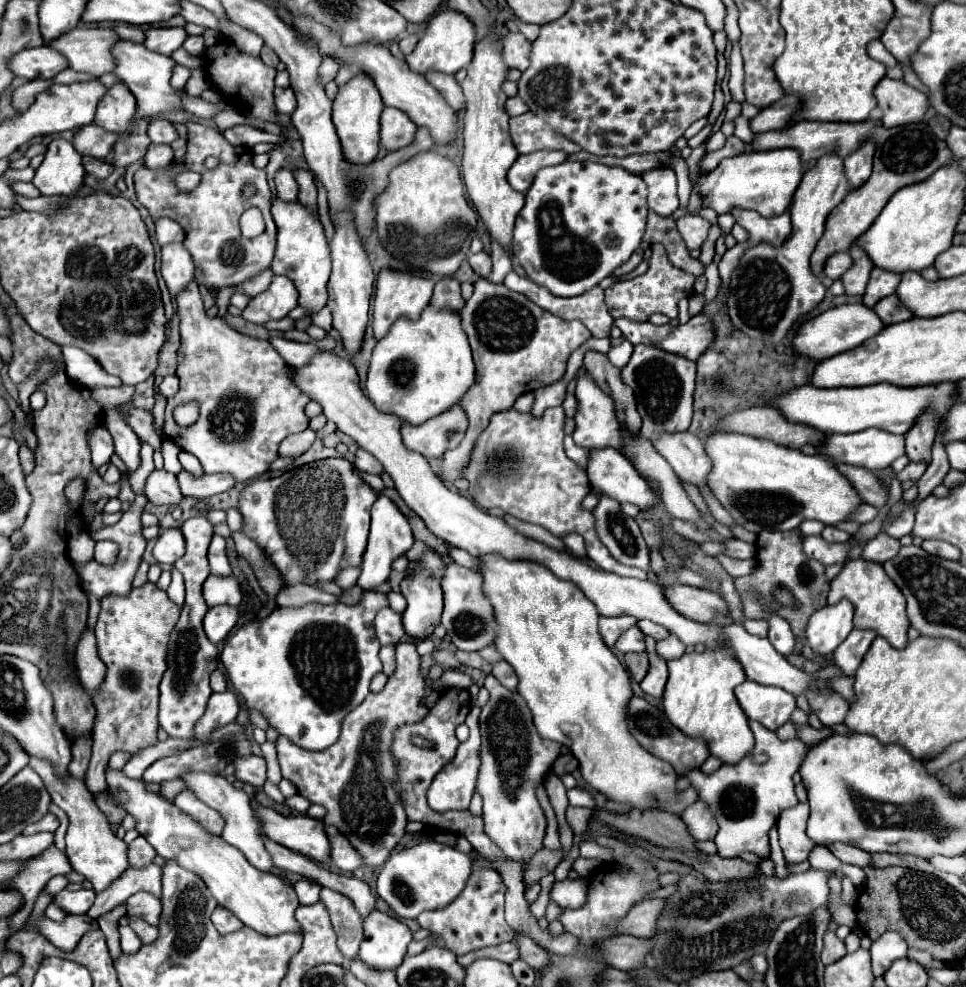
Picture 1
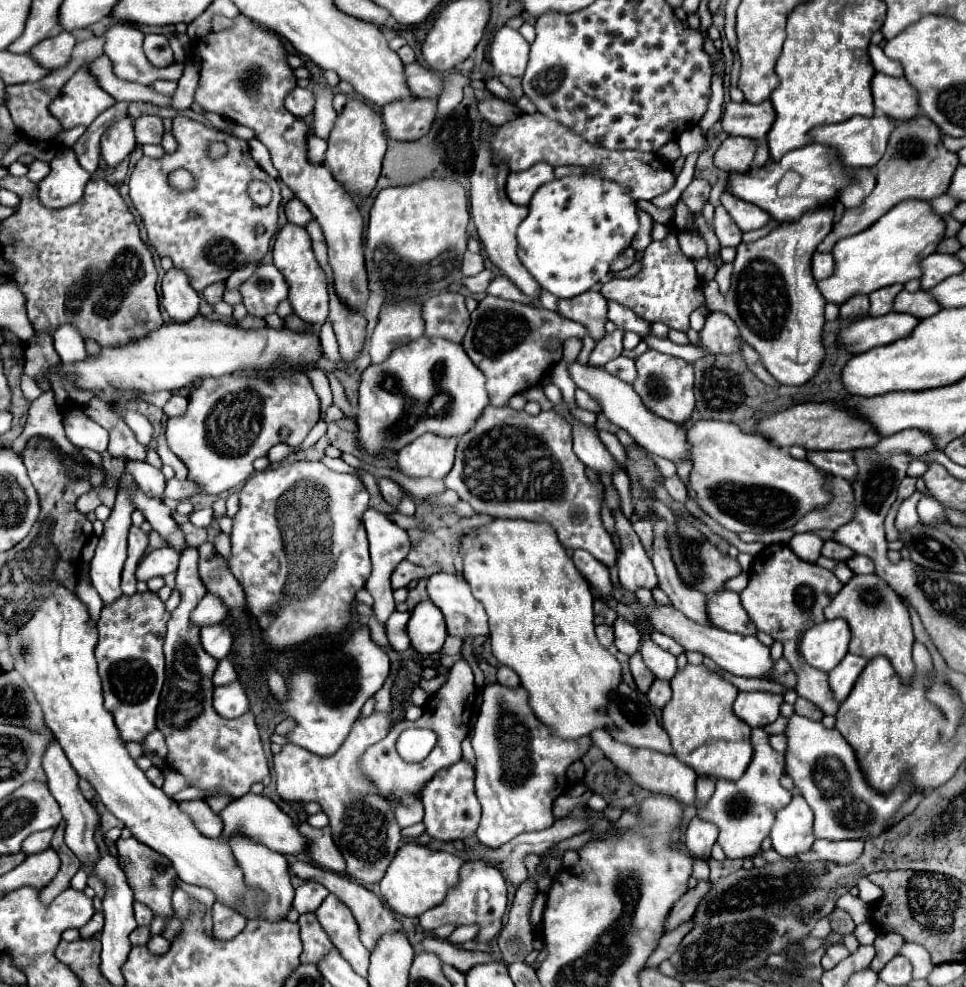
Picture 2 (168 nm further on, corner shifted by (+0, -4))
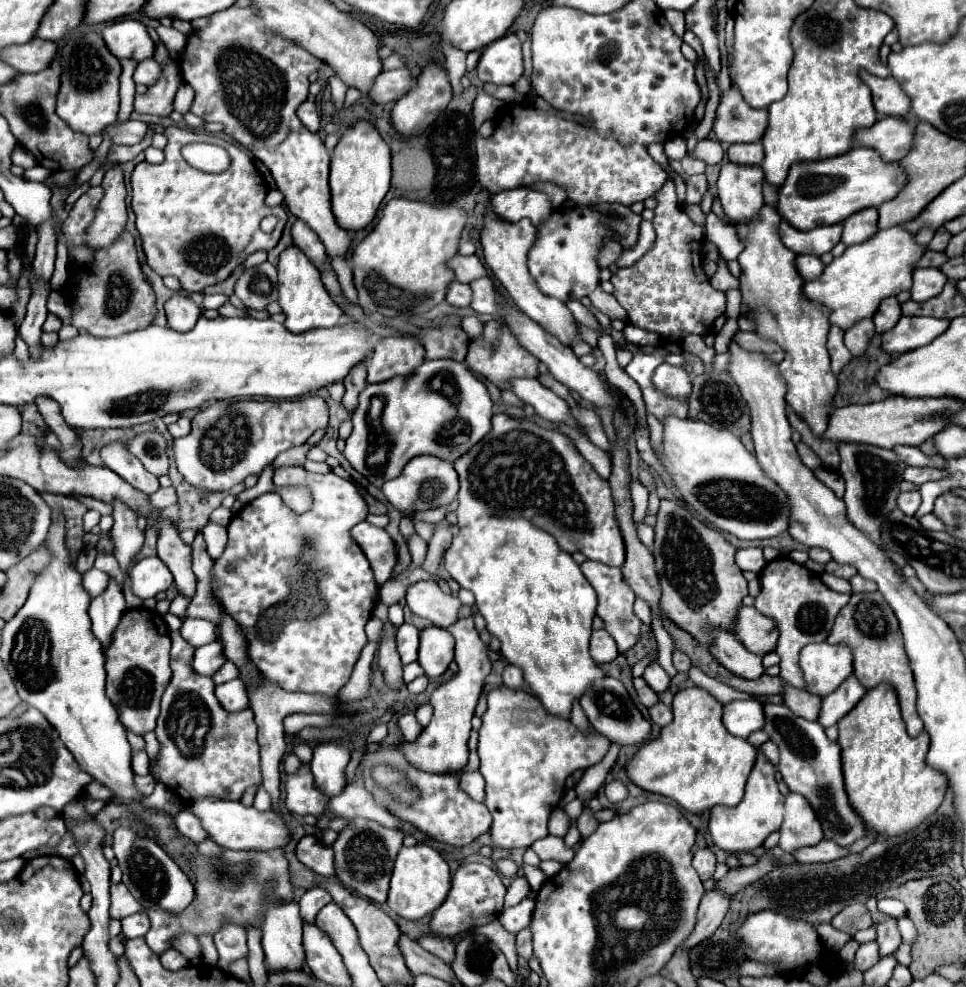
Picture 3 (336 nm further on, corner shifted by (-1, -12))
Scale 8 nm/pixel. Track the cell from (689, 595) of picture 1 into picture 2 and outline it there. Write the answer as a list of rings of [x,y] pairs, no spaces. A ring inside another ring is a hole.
[[[719,590],[707,594],[707,616],[715,628],[723,628],[727,632],[737,632],[737,634],[757,632],[757,628],[751,626],[737,592]]]

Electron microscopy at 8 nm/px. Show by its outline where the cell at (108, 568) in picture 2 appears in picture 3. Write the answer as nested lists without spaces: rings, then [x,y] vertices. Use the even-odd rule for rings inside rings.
[[[112,578],[108,584],[108,590],[100,596],[96,596],[90,604],[90,618],[92,618],[92,632],[100,640],[102,648],[106,650],[112,642],[112,634],[120,622],[120,618],[126,612],[126,602],[122,596],[120,586]]]

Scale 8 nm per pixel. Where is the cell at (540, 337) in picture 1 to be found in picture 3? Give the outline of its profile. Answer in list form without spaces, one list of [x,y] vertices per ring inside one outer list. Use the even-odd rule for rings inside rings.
[[[492,320],[484,326],[484,338],[480,340],[474,340],[468,348],[468,354],[466,354],[466,364],[470,368],[474,368],[476,372],[480,372],[482,376],[486,376],[492,384],[496,384],[500,390],[506,390],[508,388],[508,382],[512,378],[522,378],[522,376],[528,376],[528,378],[536,378],[538,376],[538,360],[528,354],[528,350],[524,350],[516,338],[512,336],[512,332],[500,322],[500,320]]]

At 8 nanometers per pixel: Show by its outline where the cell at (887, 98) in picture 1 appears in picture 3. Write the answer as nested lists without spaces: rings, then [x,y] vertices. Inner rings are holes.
[[[862,70],[860,78],[870,88],[872,102],[878,114],[884,114],[884,116],[906,116],[908,114],[910,110],[908,96],[900,90],[898,82],[892,76],[880,78],[880,76],[874,76]]]

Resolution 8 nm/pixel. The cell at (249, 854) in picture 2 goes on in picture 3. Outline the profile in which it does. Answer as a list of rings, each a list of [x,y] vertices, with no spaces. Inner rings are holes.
[[[296,902],[266,910],[262,924],[262,948],[272,970],[304,970],[302,918]]]

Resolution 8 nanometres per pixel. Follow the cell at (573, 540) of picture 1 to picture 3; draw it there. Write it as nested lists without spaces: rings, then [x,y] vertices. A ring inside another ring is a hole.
[[[586,560],[580,568],[582,568],[586,580],[592,584],[592,588],[594,588],[596,594],[598,594],[596,614],[604,620],[604,630],[616,640],[620,654],[628,652],[630,648],[636,646],[636,642],[638,642],[638,638],[640,638],[640,626],[642,626],[640,618],[634,614],[636,594],[634,594],[632,588],[624,582],[624,576],[622,576],[622,570],[620,570],[620,568],[612,568],[612,566],[594,562],[594,560]]]

